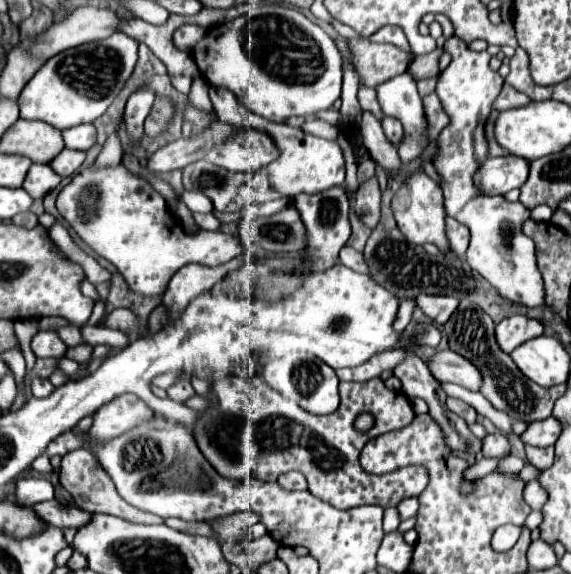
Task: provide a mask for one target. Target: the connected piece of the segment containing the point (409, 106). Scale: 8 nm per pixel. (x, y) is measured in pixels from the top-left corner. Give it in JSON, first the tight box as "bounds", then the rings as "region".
{"bounds":[375,73,423,161],"region":[[[409,73],[393,77],[375,87],[377,101],[385,115],[399,119],[405,127],[407,139],[399,147],[399,159],[411,161],[421,155],[423,145],[423,103],[417,93],[415,81]]]}

